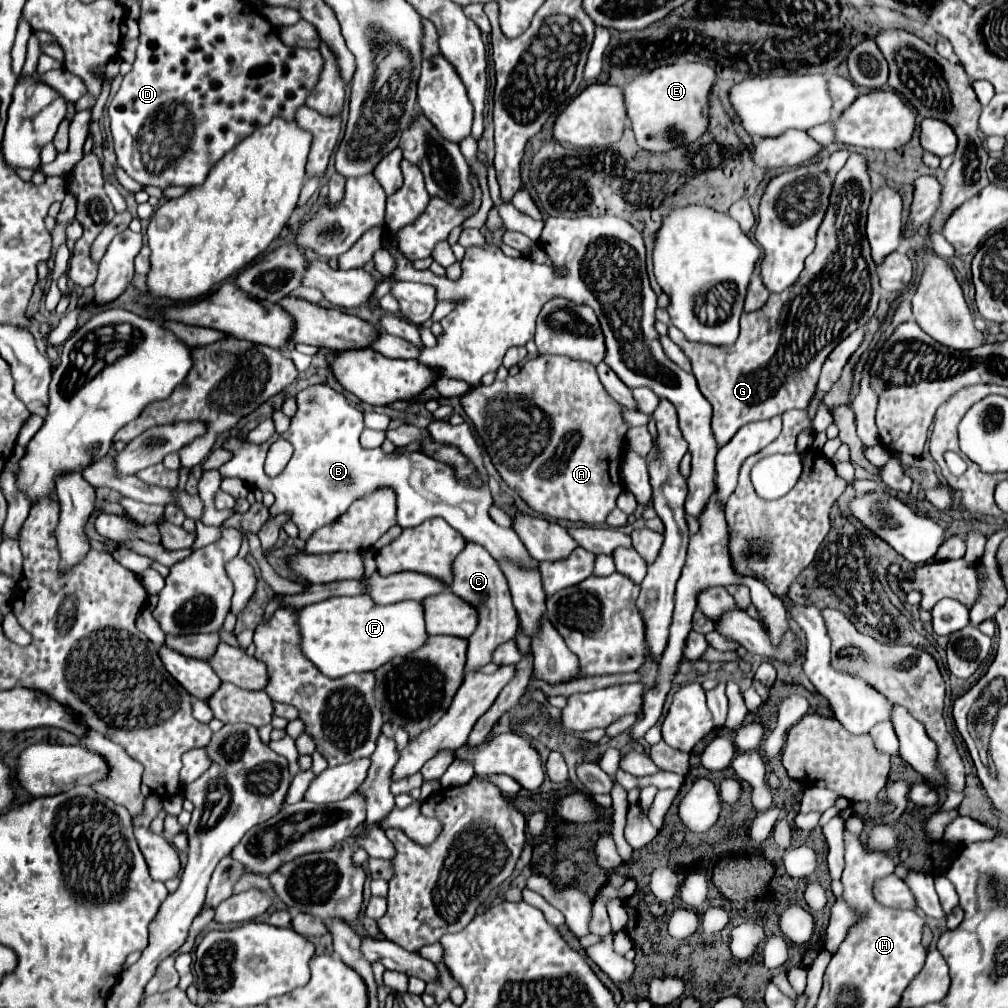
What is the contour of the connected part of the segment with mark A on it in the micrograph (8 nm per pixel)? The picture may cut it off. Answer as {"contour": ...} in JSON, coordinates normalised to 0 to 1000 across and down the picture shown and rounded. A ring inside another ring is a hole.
{"contour":[[[534,353],[534,355],[528,355],[522,361],[518,361],[516,369],[512,373],[504,373],[502,377],[490,377],[486,383],[474,381],[474,383],[466,385],[466,389],[456,393],[456,401],[460,403],[464,415],[470,419],[474,431],[478,431],[480,442],[482,442],[482,446],[484,446],[490,462],[492,462],[492,466],[496,468],[498,476],[508,486],[512,486],[516,490],[516,494],[530,508],[534,508],[538,512],[552,514],[552,516],[565,516],[565,518],[577,518],[577,520],[583,520],[583,522],[597,522],[601,512],[611,504],[611,494],[617,488],[617,476],[615,476],[615,470],[611,466],[611,458],[617,454],[619,433],[621,433],[625,423],[617,415],[617,403],[595,381],[593,371],[591,371],[591,363],[581,361],[577,357],[567,357],[567,355],[562,355],[562,353]]]}

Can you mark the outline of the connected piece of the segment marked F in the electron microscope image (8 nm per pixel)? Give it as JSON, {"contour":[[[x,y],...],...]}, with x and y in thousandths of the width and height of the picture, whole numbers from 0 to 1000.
{"contour":[[[335,591],[308,601],[294,609],[298,645],[325,673],[339,673],[349,667],[371,667],[391,651],[403,651],[423,637],[419,599],[411,595],[371,601],[365,591]]]}

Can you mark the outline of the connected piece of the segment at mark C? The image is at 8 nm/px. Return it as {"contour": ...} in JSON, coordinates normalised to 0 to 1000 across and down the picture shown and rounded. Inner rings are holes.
{"contour":[[[464,538],[460,548],[454,550],[454,556],[450,558],[448,587],[474,607],[474,621],[464,633],[464,657],[462,657],[462,667],[470,667],[472,663],[486,657],[488,647],[496,639],[510,633],[510,629],[514,627],[514,609],[508,599],[506,585],[494,558],[480,544],[474,544],[472,540]]]}

